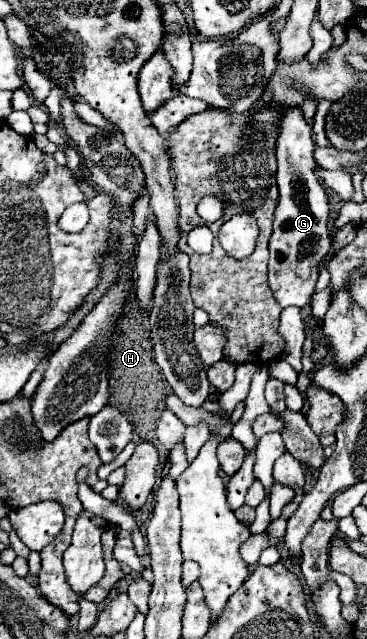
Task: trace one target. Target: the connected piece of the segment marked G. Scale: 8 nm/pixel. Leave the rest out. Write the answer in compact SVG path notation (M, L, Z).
M285 107L277 137L279 139L275 143L275 157L279 165L277 185L281 197L275 213L273 235L269 241L269 287L281 307L295 305L303 309L311 303L311 295L319 277L319 263L331 247L331 237L327 229L329 199L315 173L315 143L311 139L311 123L305 121L301 109Z

